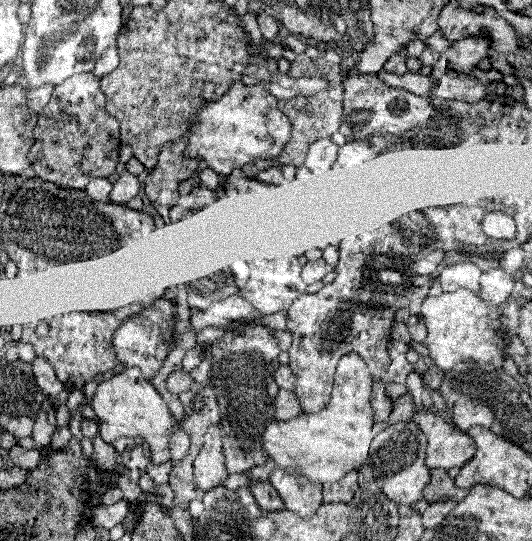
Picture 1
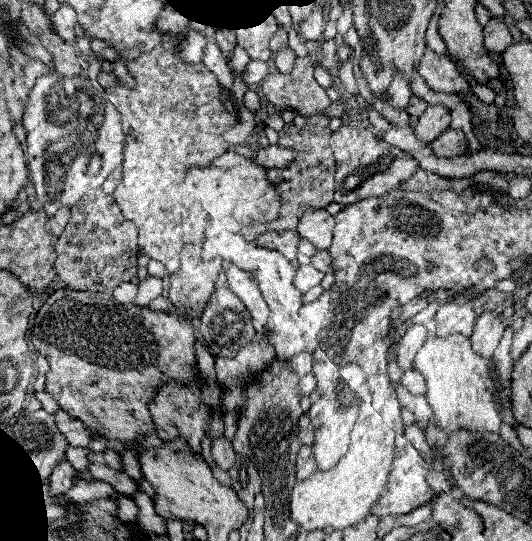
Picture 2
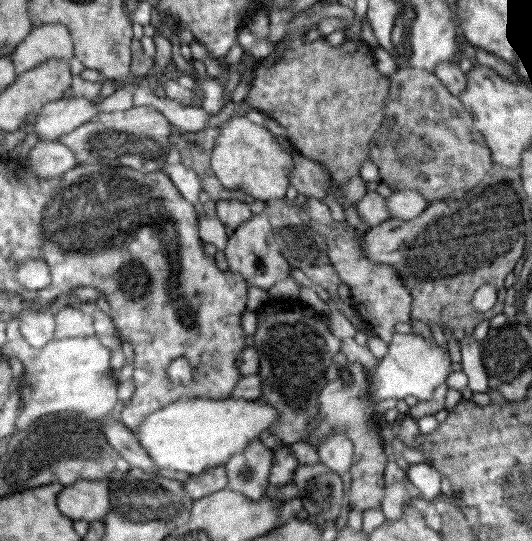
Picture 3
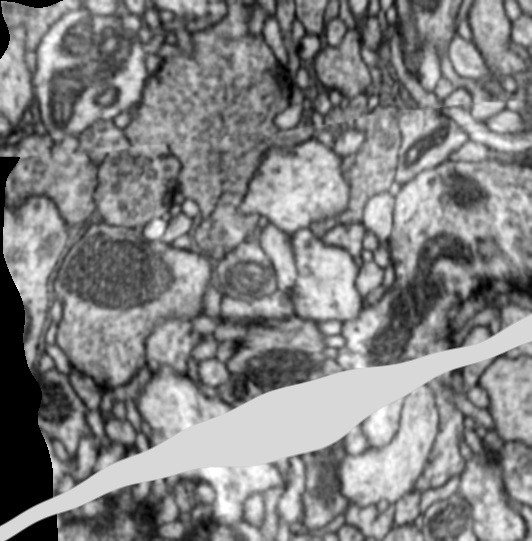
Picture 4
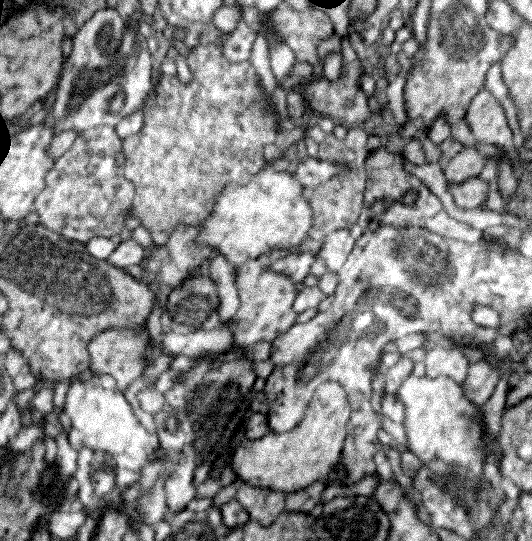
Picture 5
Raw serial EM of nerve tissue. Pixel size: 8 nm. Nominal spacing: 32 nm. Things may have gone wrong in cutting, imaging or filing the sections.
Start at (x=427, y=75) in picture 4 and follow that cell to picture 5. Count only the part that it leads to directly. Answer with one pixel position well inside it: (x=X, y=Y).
(x=440, y=131)

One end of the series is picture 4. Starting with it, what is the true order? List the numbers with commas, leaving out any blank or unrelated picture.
4, 2, 5, 1, 3

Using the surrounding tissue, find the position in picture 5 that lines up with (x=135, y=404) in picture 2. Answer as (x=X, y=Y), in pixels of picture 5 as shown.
(x=77, y=345)

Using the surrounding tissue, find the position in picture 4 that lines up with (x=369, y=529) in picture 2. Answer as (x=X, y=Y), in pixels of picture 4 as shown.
(x=415, y=502)

